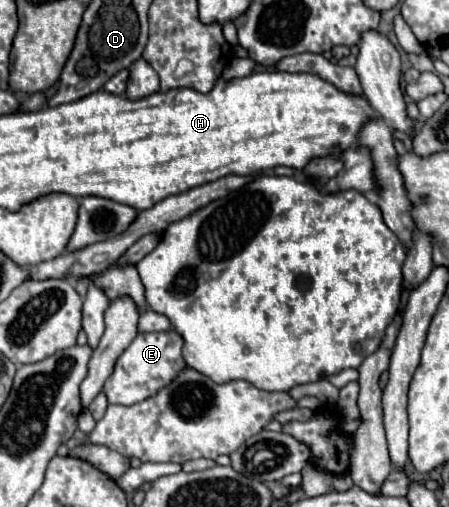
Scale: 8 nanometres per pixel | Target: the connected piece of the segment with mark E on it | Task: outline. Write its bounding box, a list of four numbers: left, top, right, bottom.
[104,331,186,405]

